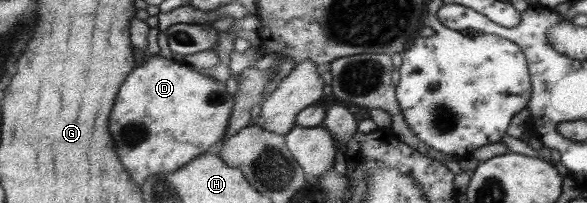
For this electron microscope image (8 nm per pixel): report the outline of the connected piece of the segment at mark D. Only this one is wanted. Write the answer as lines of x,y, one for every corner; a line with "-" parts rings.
159,54
137,68
128,80
121,90
117,110
113,112
113,134
117,138
119,154
137,185
143,186
151,174
169,174
183,169
226,138
237,99
229,92
225,80
207,76
198,68

